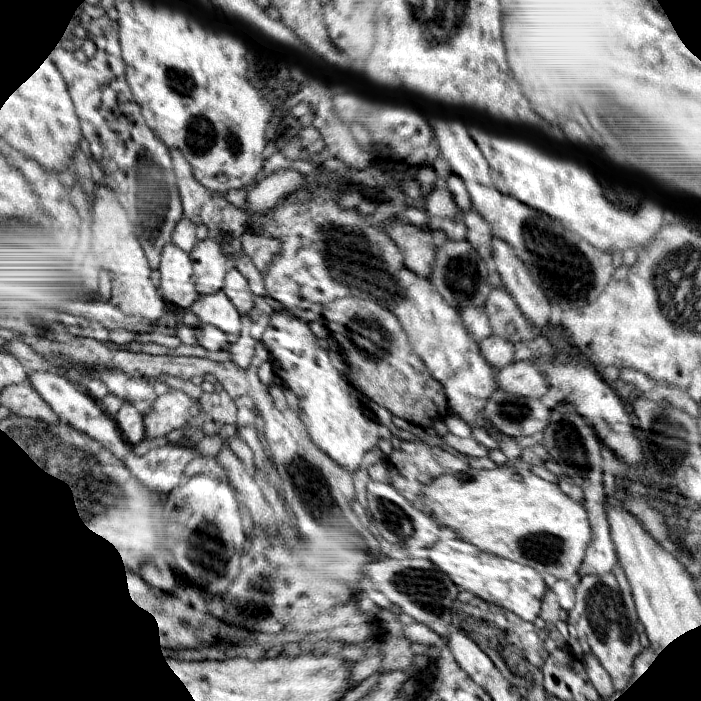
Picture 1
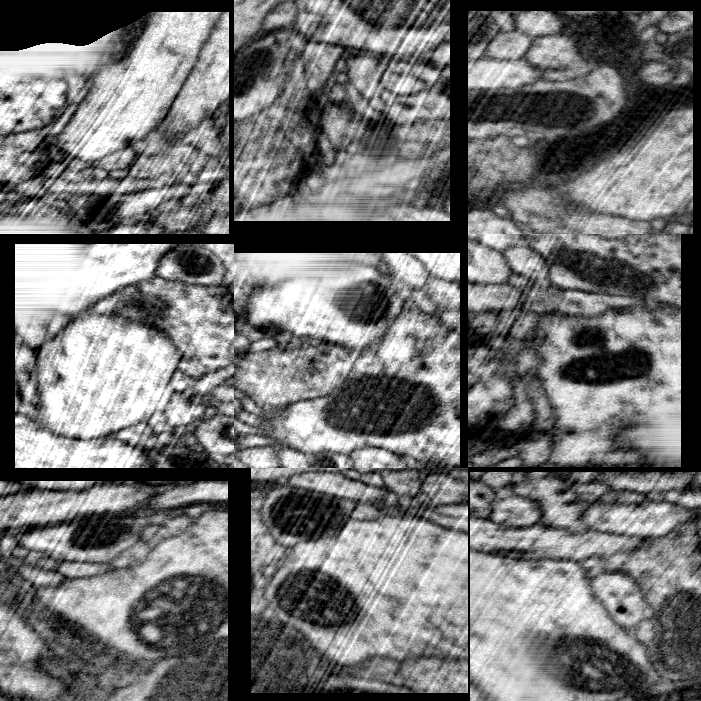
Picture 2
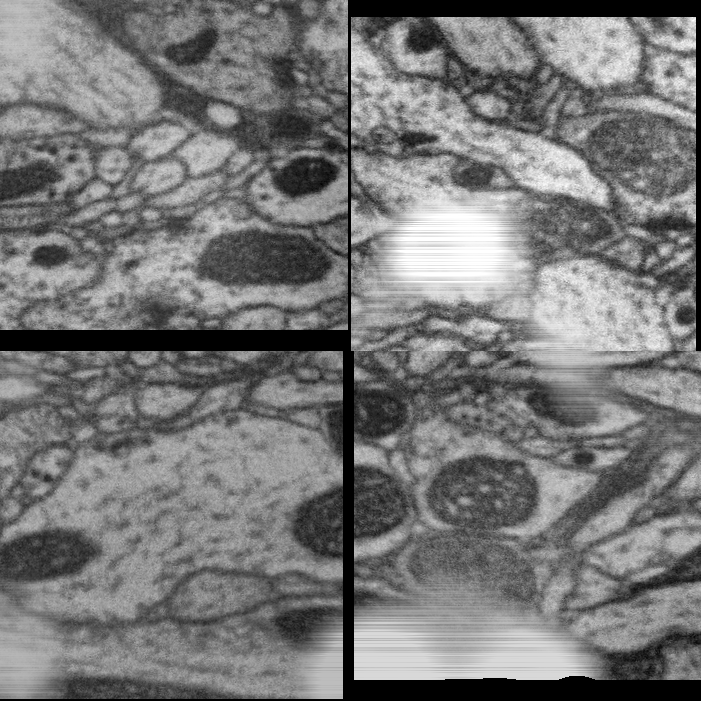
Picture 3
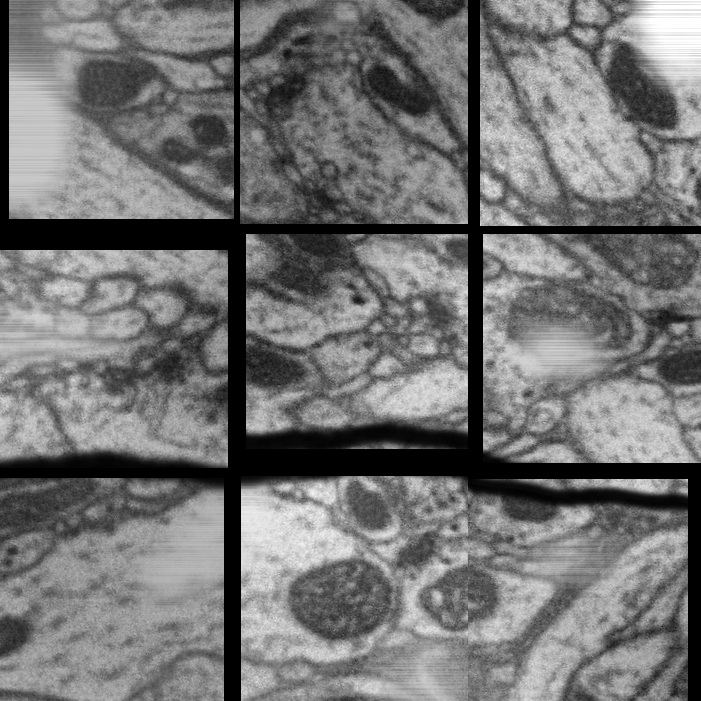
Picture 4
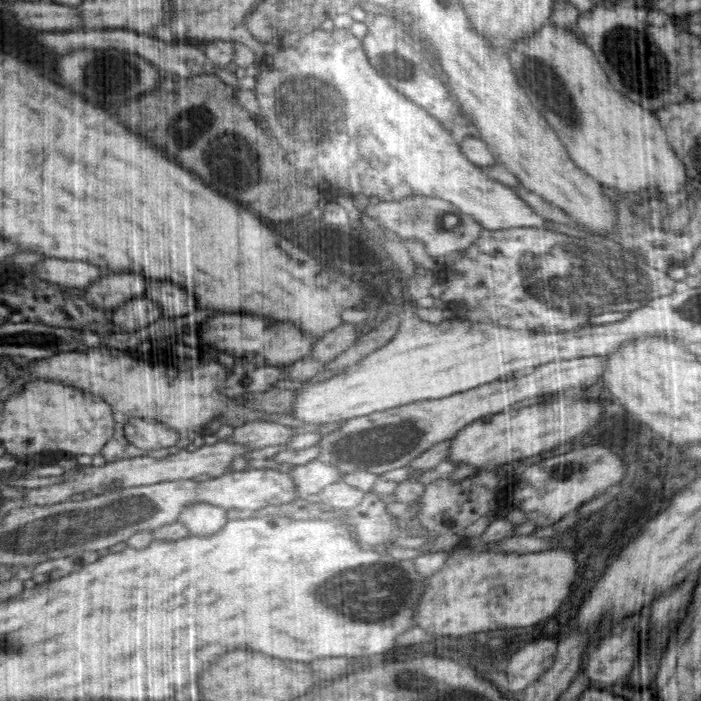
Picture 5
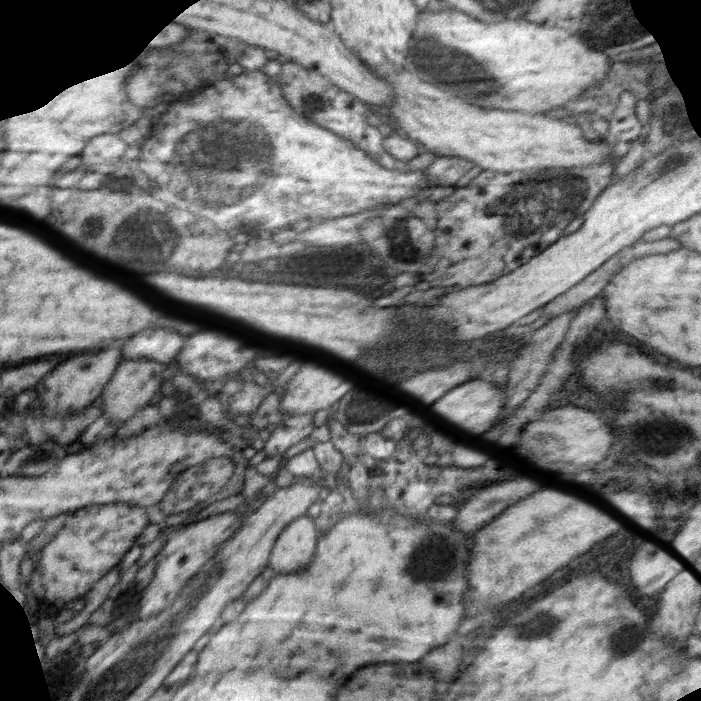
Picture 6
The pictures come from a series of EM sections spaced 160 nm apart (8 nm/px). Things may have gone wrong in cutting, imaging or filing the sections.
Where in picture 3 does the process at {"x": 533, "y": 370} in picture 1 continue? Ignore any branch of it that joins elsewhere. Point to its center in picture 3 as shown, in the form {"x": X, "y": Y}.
{"x": 422, "y": 359}

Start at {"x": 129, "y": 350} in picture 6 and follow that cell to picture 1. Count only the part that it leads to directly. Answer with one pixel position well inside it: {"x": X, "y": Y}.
{"x": 216, "y": 308}

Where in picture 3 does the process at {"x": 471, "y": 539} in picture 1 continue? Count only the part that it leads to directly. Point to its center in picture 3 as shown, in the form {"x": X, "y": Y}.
{"x": 604, "y": 312}

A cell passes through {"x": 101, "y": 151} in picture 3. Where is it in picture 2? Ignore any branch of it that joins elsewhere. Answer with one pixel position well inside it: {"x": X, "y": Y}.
{"x": 523, "y": 260}

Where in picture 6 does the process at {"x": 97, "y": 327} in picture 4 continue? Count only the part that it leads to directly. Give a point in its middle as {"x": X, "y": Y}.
{"x": 135, "y": 385}

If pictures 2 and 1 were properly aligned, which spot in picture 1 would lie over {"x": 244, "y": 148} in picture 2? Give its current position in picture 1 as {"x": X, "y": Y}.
{"x": 262, "y": 477}

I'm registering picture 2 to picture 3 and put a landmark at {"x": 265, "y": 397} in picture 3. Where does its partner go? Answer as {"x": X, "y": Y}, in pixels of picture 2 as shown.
{"x": 402, "y": 504}

